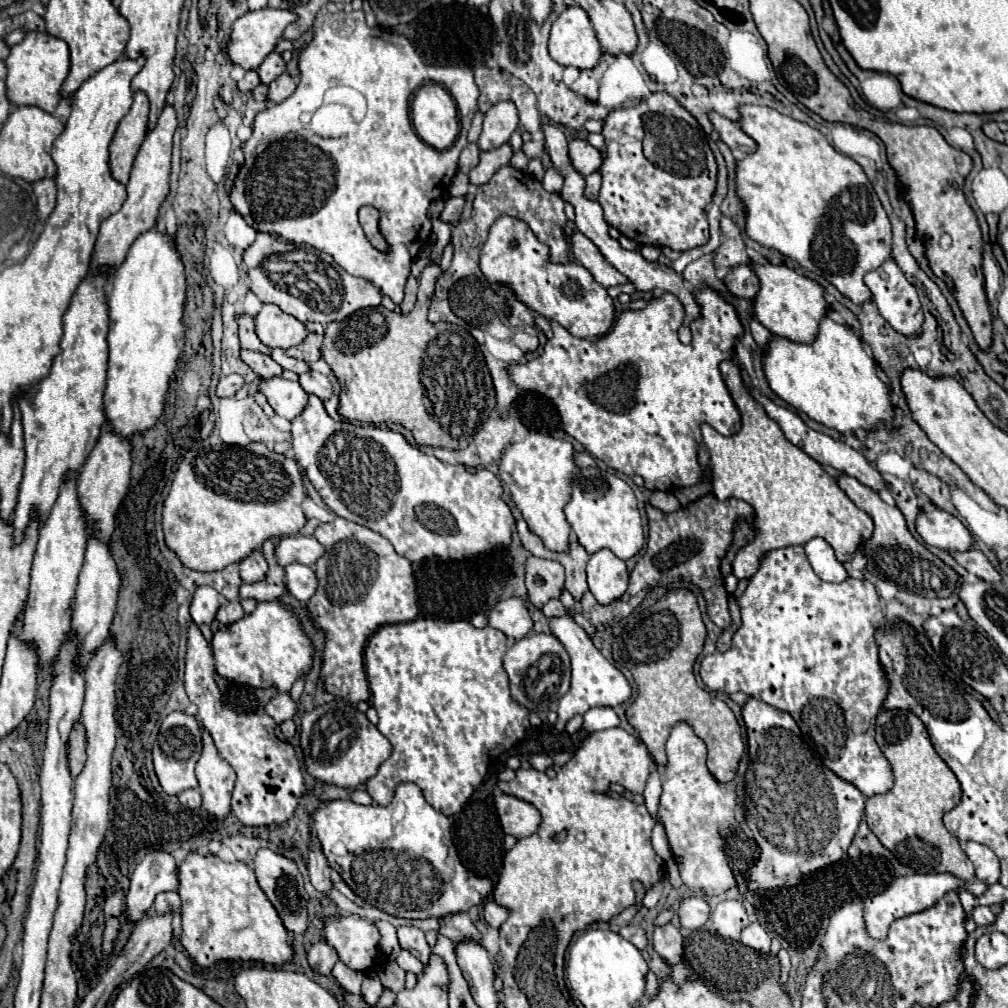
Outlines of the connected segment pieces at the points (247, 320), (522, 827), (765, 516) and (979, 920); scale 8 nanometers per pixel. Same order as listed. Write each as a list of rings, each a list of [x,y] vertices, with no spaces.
[[[250,315],[238,317],[238,325],[240,325],[240,343],[242,343],[242,349],[260,351],[264,355],[270,355],[270,349],[258,339],[256,329],[254,329],[254,319]]]
[[[506,793],[498,795],[496,809],[498,809],[498,817],[504,833],[514,835],[516,839],[528,837],[536,833],[536,829],[540,827],[540,821],[542,821],[540,811],[532,803],[522,801],[514,795],[506,795]]]
[[[734,359],[722,361],[720,371],[736,407],[740,409],[742,429],[736,435],[724,437],[710,425],[702,425],[702,439],[710,451],[712,489],[716,497],[736,497],[750,503],[756,511],[754,527],[758,529],[754,541],[738,551],[732,565],[734,575],[738,579],[750,579],[768,551],[788,545],[804,545],[812,537],[824,537],[832,543],[838,561],[850,561],[860,543],[872,535],[872,519],[868,513],[848,499],[836,479],[830,477],[818,461],[784,437],[778,423],[772,421],[764,407],[750,395]]]
[[[982,905],[972,909],[970,917],[976,921],[976,925],[992,925],[992,921],[996,921],[994,913],[990,911],[990,907],[982,907]]]

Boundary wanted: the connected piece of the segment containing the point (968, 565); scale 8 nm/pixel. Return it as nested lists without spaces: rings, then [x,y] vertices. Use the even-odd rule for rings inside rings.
[[[970,549],[964,553],[952,553],[952,555],[968,573],[980,577],[982,581],[990,581],[990,583],[1002,581],[1002,575],[994,569],[994,565],[988,561],[988,557],[980,549]]]

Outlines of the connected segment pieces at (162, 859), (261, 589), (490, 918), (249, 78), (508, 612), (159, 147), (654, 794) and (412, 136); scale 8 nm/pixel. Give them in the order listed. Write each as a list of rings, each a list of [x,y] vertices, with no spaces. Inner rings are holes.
[[[166,851],[148,853],[134,869],[130,877],[130,889],[126,895],[128,919],[138,921],[152,911],[154,897],[164,891],[178,889],[178,865]]]
[[[268,539],[262,547],[262,553],[268,561],[268,573],[262,581],[258,583],[244,583],[240,587],[240,599],[254,599],[258,603],[262,601],[276,601],[284,595],[286,585],[284,585],[284,569],[278,565],[276,557],[274,557],[274,547],[276,547],[278,539]]]
[[[490,899],[490,901],[484,903],[484,907],[482,907],[482,915],[484,915],[484,921],[486,921],[490,927],[498,929],[498,927],[508,919],[510,911],[508,911],[506,907],[498,905],[494,899]]]
[[[246,71],[244,79],[238,81],[238,89],[240,91],[252,91],[256,85],[260,85],[260,77],[256,71]]]
[[[508,597],[494,605],[494,609],[488,613],[490,627],[502,631],[508,639],[522,639],[532,629],[534,621],[530,615],[528,601],[524,597]]]
[[[166,103],[156,127],[146,135],[140,153],[134,161],[134,169],[130,173],[130,181],[126,185],[128,189],[128,199],[124,201],[122,209],[116,211],[114,215],[110,215],[102,225],[100,225],[100,235],[96,241],[96,251],[94,251],[94,261],[90,263],[92,273],[96,271],[96,267],[100,265],[108,265],[108,267],[118,267],[130,245],[134,243],[134,239],[152,229],[156,225],[156,217],[158,217],[158,209],[164,203],[166,195],[168,195],[168,177],[170,177],[170,157],[172,157],[172,137],[178,125],[178,117],[176,117],[176,109],[172,107],[172,103]]]
[[[654,767],[648,775],[648,781],[646,781],[646,789],[644,789],[644,803],[646,803],[646,809],[650,813],[650,817],[654,821],[656,819],[656,813],[658,813],[658,799],[660,799],[660,793],[662,793],[662,777],[660,777],[660,771],[658,767]]]
[[[334,3],[320,9],[312,31],[312,43],[300,53],[298,89],[286,101],[270,105],[256,115],[256,121],[260,123],[276,121],[276,117],[280,117],[280,135],[274,133],[274,139],[270,139],[262,133],[262,139],[252,137],[244,143],[242,151],[246,163],[240,169],[230,199],[236,211],[254,229],[272,235],[276,233],[296,245],[308,243],[316,251],[330,253],[350,275],[372,281],[384,295],[400,305],[410,265],[426,241],[426,207],[432,199],[444,195],[454,177],[454,167],[458,171],[460,151],[468,145],[466,135],[472,117],[478,111],[476,101],[480,97],[478,85],[474,83],[474,71],[470,67],[426,65],[404,35],[380,27],[368,27],[364,11],[342,11]],[[426,79],[446,85],[457,103],[462,127],[454,145],[446,151],[426,145],[410,123],[410,97]],[[326,131],[332,131],[332,135],[326,137]],[[362,205],[372,205],[380,211],[380,231],[390,243],[388,255],[374,249],[366,239],[362,225],[358,223],[358,209]]]

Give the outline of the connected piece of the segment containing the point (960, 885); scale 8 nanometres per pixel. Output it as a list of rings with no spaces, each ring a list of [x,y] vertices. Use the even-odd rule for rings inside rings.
[[[916,873],[916,875],[908,875],[908,877],[900,877],[896,879],[884,893],[878,893],[874,895],[872,899],[866,901],[866,907],[864,907],[864,919],[866,919],[866,929],[868,933],[874,937],[874,939],[884,939],[886,933],[888,933],[888,927],[890,923],[894,923],[896,919],[900,917],[906,917],[906,915],[912,915],[912,913],[920,913],[920,911],[926,911],[930,909],[936,901],[940,901],[948,891],[960,891],[960,889],[966,889],[968,893],[980,897],[988,885],[984,885],[984,881],[980,879],[974,879],[974,881],[962,881],[950,873]]]

